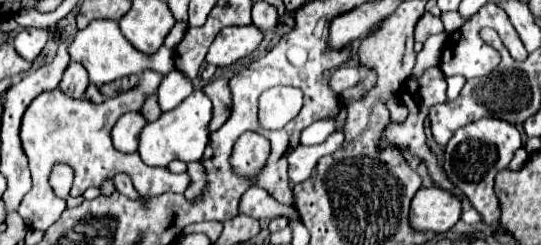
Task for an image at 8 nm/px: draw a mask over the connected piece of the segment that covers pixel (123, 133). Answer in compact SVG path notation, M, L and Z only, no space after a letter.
M128 112L120 116L116 126L112 128L112 142L116 150L120 152L136 152L138 150L138 140L140 140L140 130L146 126L146 118L142 112Z

